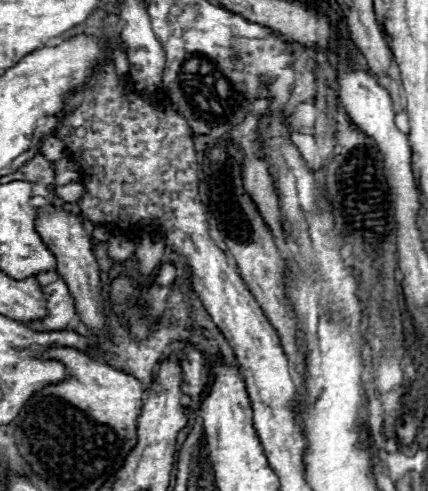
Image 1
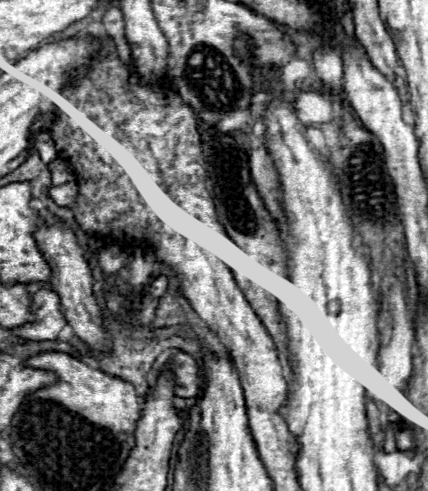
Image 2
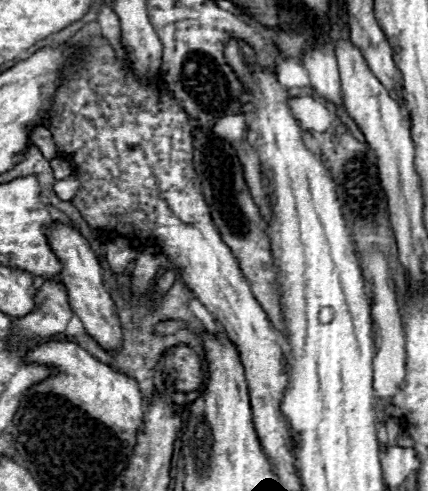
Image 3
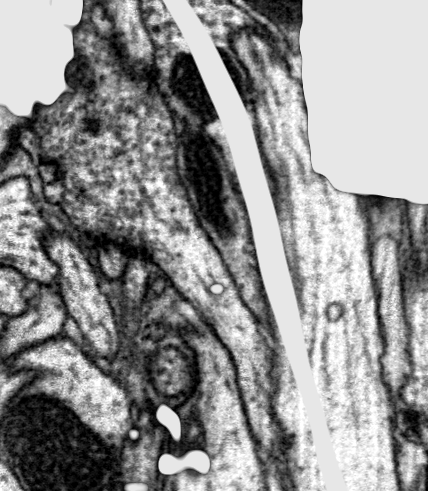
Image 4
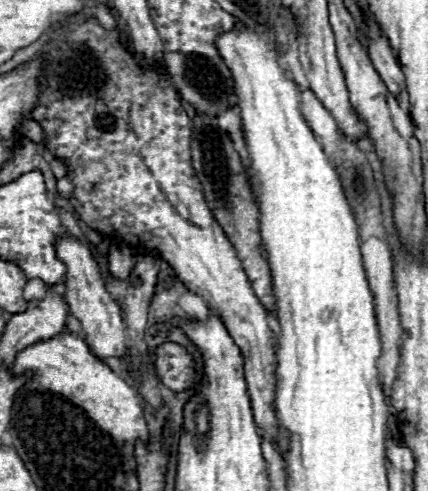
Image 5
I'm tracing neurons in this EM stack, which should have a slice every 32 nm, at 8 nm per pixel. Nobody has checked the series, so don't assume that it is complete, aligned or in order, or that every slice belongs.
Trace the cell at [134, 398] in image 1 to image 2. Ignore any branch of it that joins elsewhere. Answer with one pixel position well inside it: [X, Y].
[72, 436]

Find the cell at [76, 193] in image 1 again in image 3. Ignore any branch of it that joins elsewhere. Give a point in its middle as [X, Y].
[67, 189]

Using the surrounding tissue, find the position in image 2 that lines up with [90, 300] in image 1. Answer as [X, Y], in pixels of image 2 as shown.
[82, 309]

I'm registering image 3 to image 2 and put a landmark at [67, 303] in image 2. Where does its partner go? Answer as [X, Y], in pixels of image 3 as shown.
[75, 294]

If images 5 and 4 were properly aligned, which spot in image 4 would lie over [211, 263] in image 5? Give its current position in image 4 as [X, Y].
[200, 267]

